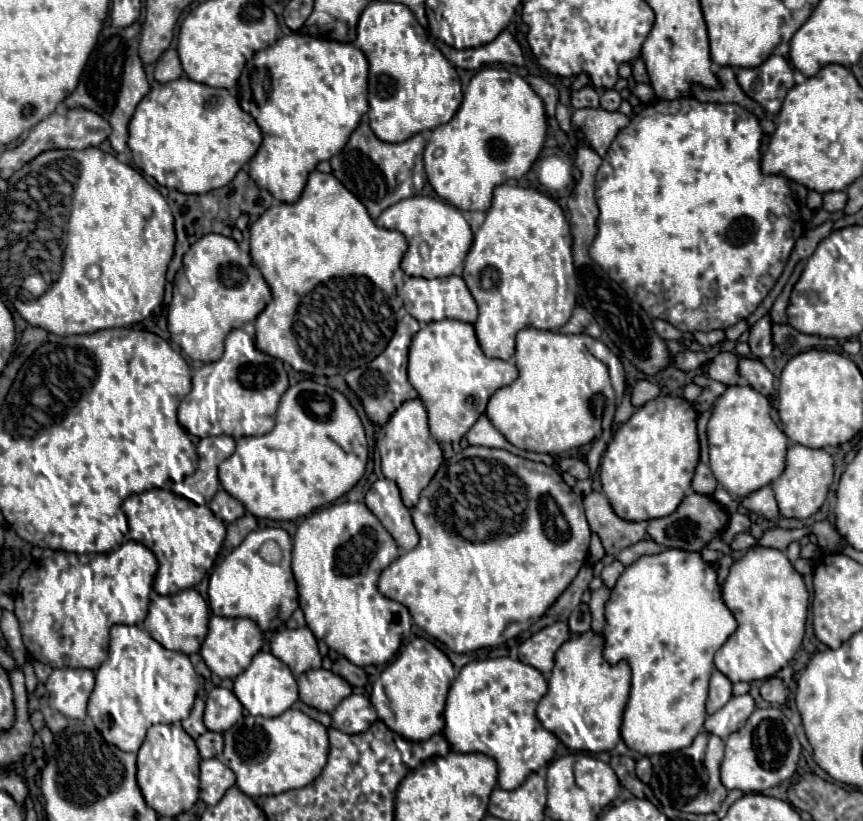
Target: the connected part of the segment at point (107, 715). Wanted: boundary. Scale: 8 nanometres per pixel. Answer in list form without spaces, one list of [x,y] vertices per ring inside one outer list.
[[[115,624],[110,630],[109,658],[97,670],[95,690],[89,698],[89,716],[109,744],[137,752],[149,726],[185,720],[195,694],[197,674],[185,654],[161,648],[143,628]]]

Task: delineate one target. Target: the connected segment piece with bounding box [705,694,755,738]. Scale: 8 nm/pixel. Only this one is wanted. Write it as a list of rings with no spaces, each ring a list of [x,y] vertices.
[[[749,694],[733,696],[721,710],[707,716],[705,730],[719,738],[727,738],[731,732],[735,732],[745,724],[745,720],[751,716],[753,710],[755,710],[755,702]]]

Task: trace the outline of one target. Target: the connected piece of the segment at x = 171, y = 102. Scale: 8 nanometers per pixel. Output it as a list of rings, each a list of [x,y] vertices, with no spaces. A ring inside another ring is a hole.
[[[179,78],[153,88],[137,104],[129,122],[127,144],[135,168],[139,170],[141,166],[141,172],[155,178],[161,186],[185,194],[205,194],[227,186],[255,156],[261,146],[261,130],[257,122],[241,110],[229,90]]]

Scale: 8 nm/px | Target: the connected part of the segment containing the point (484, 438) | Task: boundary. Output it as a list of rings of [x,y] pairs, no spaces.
[[[483,414],[477,424],[469,430],[467,434],[467,440],[469,444],[477,444],[477,446],[487,446],[487,448],[503,448],[515,456],[521,456],[521,458],[527,458],[527,460],[535,460],[535,462],[545,462],[545,456],[543,454],[537,454],[537,452],[527,452],[527,450],[521,450],[521,448],[515,448],[513,444],[509,444],[505,440],[505,436],[501,436],[493,424],[487,420],[487,416]]]

